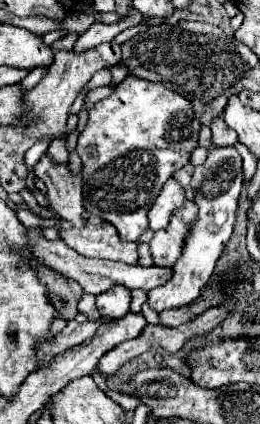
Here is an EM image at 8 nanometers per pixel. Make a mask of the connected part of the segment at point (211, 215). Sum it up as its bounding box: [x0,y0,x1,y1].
[148,146,244,310]

